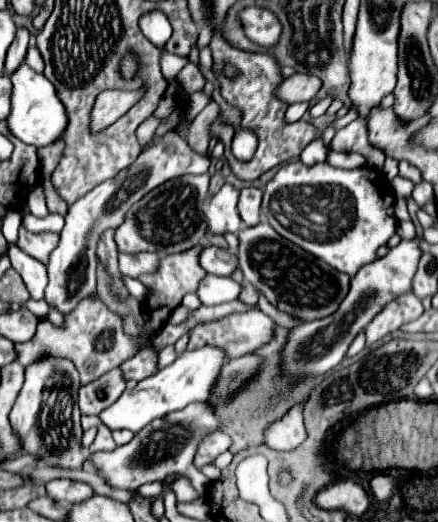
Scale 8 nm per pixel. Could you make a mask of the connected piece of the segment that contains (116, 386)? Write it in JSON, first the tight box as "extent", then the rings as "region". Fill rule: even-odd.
{"extent":[79,368,125,416],"region":[[[119,368],[103,374],[99,380],[81,386],[79,390],[79,408],[83,416],[97,416],[103,408],[109,408],[119,400],[125,390],[125,380],[119,376]]]}

